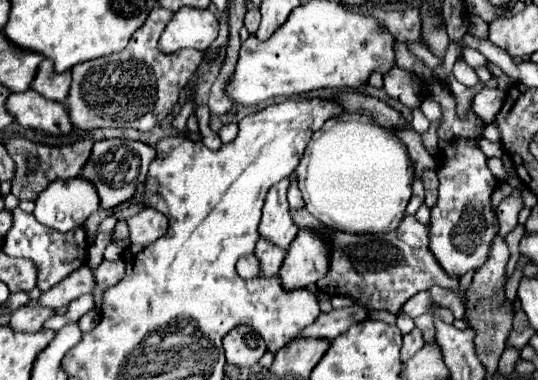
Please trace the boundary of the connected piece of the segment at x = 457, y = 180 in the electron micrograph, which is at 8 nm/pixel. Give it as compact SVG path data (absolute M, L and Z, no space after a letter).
M430 78L424 80L424 84L428 94L442 106L444 114L444 122L438 128L438 152L442 164L438 168L438 202L430 216L430 252L448 276L462 276L484 264L492 236L498 232L498 218L490 208L490 194L498 182L488 170L486 156L476 146L486 124L476 120L474 112L470 112L466 120L458 120L454 94L444 82Z

